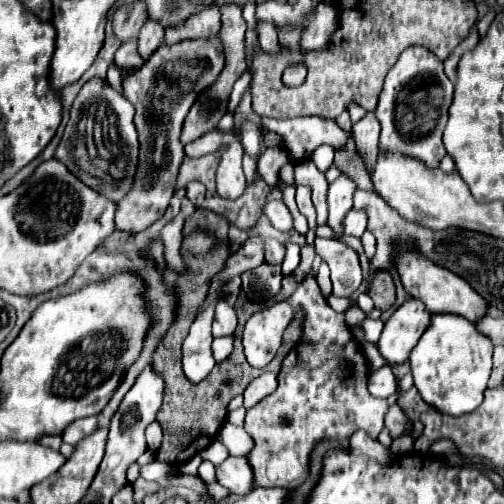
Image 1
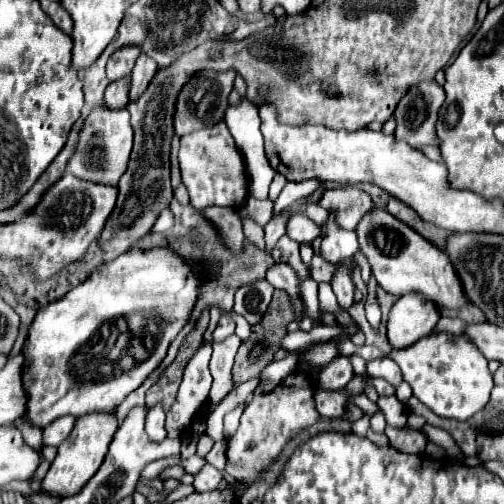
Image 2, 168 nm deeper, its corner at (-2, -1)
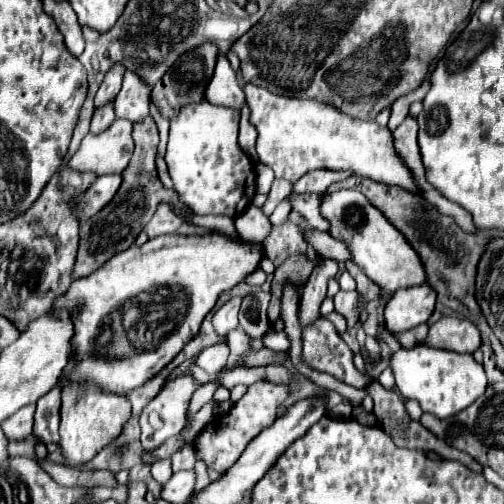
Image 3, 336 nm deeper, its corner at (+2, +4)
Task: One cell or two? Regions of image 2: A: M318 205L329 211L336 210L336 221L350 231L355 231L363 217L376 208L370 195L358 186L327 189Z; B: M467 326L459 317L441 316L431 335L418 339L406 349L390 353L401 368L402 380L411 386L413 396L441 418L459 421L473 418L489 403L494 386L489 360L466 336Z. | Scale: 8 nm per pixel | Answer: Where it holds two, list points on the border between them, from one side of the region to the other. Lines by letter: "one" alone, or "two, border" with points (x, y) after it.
A: one
B: two, border (434, 332), (443, 330), (450, 334), (465, 334)

